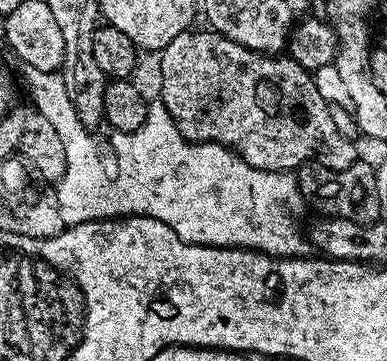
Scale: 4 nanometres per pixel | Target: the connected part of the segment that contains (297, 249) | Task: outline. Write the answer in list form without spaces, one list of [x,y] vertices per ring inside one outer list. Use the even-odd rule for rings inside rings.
[[[30,69],[24,73],[29,85],[28,101],[33,109],[51,120],[55,132],[59,132],[59,140],[63,140],[67,164],[61,181],[56,183],[55,193],[66,227],[136,216],[159,220],[170,226],[183,241],[196,246],[237,246],[240,250],[260,250],[262,254],[271,254],[275,258],[296,258],[306,253],[306,235],[302,227],[301,230],[297,227],[297,218],[293,215],[293,205],[299,202],[299,195],[297,179],[292,173],[255,168],[218,142],[187,142],[164,108],[150,109],[146,122],[137,131],[114,133],[113,166],[105,166],[101,146],[93,139],[94,131],[78,118],[60,73]]]

